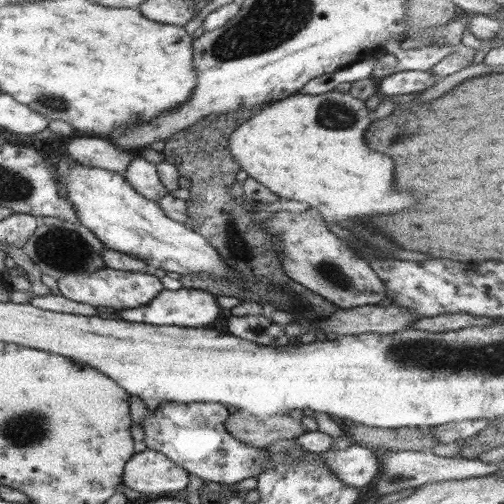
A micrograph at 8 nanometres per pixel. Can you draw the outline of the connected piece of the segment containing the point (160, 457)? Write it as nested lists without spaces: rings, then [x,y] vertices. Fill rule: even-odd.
[[[146,449],[134,453],[126,462],[121,482],[142,494],[182,492],[188,484],[188,471],[172,462],[166,455]]]

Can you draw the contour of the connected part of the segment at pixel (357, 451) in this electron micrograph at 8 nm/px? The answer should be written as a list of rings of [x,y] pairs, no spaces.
[[[346,446],[344,450],[320,453],[326,465],[338,475],[342,483],[361,488],[367,487],[380,474],[380,453],[374,452],[365,446]]]

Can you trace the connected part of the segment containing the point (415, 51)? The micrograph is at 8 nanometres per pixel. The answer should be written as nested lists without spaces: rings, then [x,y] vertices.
[[[422,46],[408,50],[396,50],[396,59],[398,60],[397,72],[410,70],[430,71],[433,66],[439,64],[448,54],[451,54],[456,49],[454,46]]]

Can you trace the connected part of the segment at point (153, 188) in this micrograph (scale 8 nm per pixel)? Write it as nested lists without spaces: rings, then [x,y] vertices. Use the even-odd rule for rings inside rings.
[[[136,154],[124,173],[125,180],[144,198],[158,202],[160,198],[169,195],[169,191],[159,180],[156,164],[149,162],[140,154]]]

